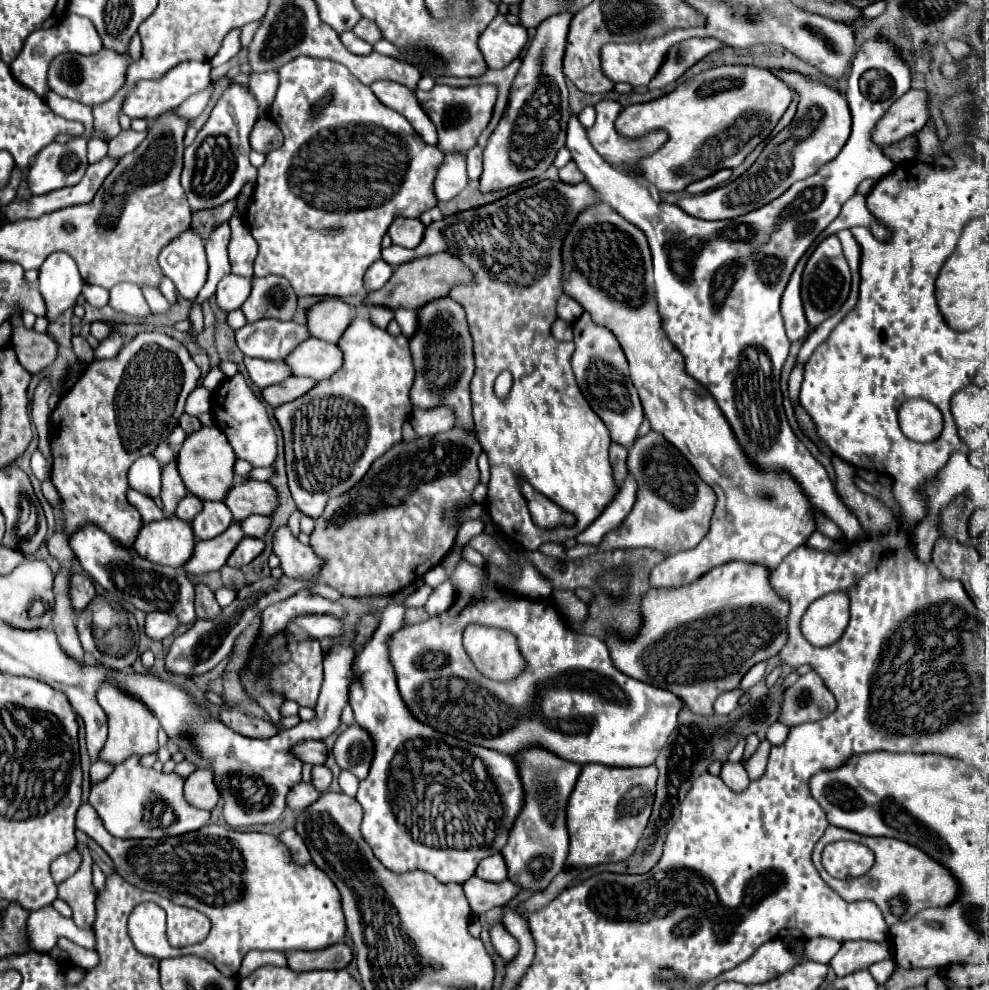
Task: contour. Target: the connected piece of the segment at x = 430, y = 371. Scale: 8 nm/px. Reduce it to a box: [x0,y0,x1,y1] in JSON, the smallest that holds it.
[408,296,474,432]

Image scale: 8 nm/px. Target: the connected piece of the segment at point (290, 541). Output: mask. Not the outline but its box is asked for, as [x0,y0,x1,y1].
[272,526,322,580]

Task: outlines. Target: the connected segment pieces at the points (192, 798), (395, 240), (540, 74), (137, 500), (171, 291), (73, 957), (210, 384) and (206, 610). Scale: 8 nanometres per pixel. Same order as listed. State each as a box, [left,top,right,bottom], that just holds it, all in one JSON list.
[[184,770,220,810],[388,216,424,248],[480,14,574,192],[128,490,164,524],[159,277,177,304],[57,937,99,970],[202,366,224,392],[196,584,220,618]]

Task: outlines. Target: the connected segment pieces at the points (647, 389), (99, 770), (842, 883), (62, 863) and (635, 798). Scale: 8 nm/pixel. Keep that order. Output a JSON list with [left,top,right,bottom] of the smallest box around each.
[[562,202,816,588],[90,761,114,784],[812,826,958,926],[50,850,82,884],[566,764,658,868]]

